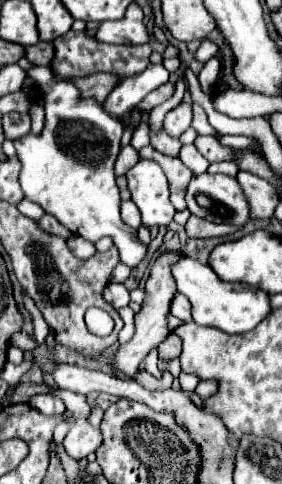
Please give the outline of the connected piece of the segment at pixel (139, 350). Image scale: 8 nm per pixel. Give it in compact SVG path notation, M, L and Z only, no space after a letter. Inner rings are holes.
M165 254L161 256L153 268L151 268L151 276L145 284L145 290L147 290L147 298L145 298L145 304L141 308L141 312L135 316L135 334L133 338L127 342L127 344L121 344L113 356L113 370L117 372L123 372L127 376L131 376L131 372L135 372L139 368L139 364L143 362L143 358L149 354L151 348L159 346L159 342L163 340L163 336L169 334L169 328L167 328L167 312L169 312L169 302L171 302L171 296L175 294L175 280L171 276L171 264L177 260L179 256L177 254Z

